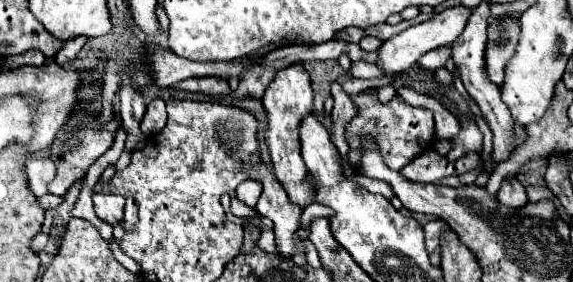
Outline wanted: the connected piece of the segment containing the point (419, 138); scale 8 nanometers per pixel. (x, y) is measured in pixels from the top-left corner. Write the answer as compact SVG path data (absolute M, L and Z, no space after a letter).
M365 89L357 95L349 95L353 105L355 105L355 117L349 121L345 137L349 143L349 163L353 169L359 171L361 167L361 145L359 141L363 137L377 139L379 145L377 149L381 151L381 157L385 165L393 171L403 169L411 159L427 151L435 139L435 129L433 129L433 113L423 107L411 107L407 105L399 95L395 95L389 103L375 101L375 89Z

